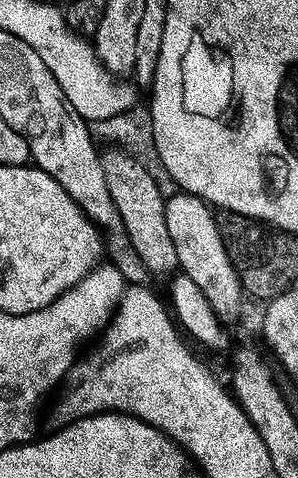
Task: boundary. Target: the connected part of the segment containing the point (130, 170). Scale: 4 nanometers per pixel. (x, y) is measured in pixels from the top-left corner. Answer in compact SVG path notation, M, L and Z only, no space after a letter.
M109 148L109 151L104 151L100 157L111 200L114 201L128 240L140 262L146 266L147 273L153 280L155 278L165 282L170 281L179 270L179 262L167 229L165 197L159 194L155 180L136 163L131 155L118 148Z

